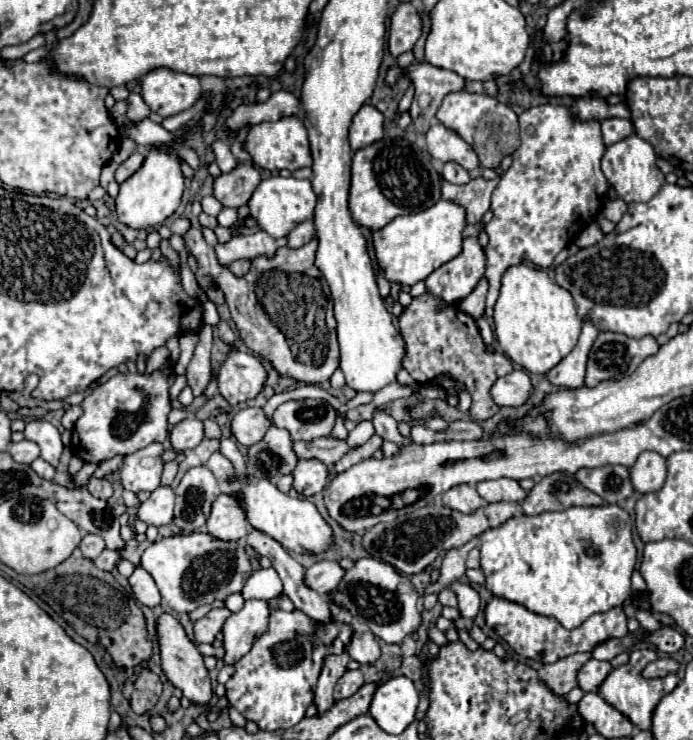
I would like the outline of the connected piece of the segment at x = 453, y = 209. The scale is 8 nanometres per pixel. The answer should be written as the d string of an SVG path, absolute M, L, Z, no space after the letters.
M438 201L424 213L412 217L396 217L384 229L374 231L374 249L378 265L384 269L386 279L402 285L414 285L424 281L434 269L452 261L462 253L466 209L454 201Z

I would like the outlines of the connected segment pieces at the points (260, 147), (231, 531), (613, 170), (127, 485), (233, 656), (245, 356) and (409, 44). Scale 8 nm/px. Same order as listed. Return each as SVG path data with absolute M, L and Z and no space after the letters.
M284 117L276 123L254 125L246 137L244 149L250 153L252 163L264 171L274 171L274 169L276 171L280 171L280 169L296 171L300 167L310 167L310 163L312 163L306 129L298 117Z
M222 493L212 503L212 513L206 521L206 533L218 541L240 541L248 535L248 523L244 521L244 513L240 513L240 505L232 495Z
M630 135L624 141L618 141L606 149L602 157L602 173L606 175L608 183L616 189L618 197L624 199L626 203L650 201L658 193L658 189L664 185L664 175L656 167L656 153L652 145L636 135Z
M152 443L148 447L128 455L124 459L124 467L120 469L120 481L122 481L124 489L134 491L134 493L138 493L138 491L154 491L160 485L160 475L162 475L162 467L164 467L160 455L162 455L162 443Z
M246 601L244 607L232 613L224 627L224 665L236 665L252 647L252 641L266 629L270 607L266 601Z
M230 351L218 373L218 391L230 403L238 405L262 393L268 373L252 353Z
M400 3L390 17L388 49L396 59L406 51L412 51L414 43L422 35L422 21L414 3Z

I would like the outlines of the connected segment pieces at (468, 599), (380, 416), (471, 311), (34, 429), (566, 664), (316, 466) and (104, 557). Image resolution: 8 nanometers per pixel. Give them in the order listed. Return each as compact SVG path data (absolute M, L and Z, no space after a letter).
M454 581L450 585L450 589L458 597L460 615L468 617L468 619L474 619L478 615L478 611L480 611L480 597L478 597L476 589L470 583L460 583L460 581Z
M374 411L374 415L372 415L372 423L374 423L374 429L376 429L376 433L382 437L382 439L388 439L388 441L394 441L394 443L398 443L398 445L408 445L410 443L410 439L404 439L400 433L398 433L398 429L396 429L396 419L392 417L392 415L388 415L388 413L384 413L384 411Z
M482 277L482 281L474 287L474 291L472 291L464 301L460 301L458 307L460 307L464 313L468 313L470 317L480 319L480 317L484 317L486 293L488 293L488 281L486 281L486 277Z
M34 419L26 423L24 437L28 441L34 441L40 447L40 457L48 461L52 467L58 467L60 455L62 455L65 445L60 441L58 429L46 421L46 419Z
M576 653L552 665L542 665L538 669L538 679L554 695L566 695L570 689L576 687L576 673L590 657L592 657L590 653Z
M298 461L294 475L294 491L310 497L328 485L328 467L320 461Z
M104 549L94 563L96 563L96 567L102 569L102 571L112 571L112 569L116 567L116 551Z

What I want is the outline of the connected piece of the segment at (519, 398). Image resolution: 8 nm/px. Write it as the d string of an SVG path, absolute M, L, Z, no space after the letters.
M512 371L500 379L490 389L490 395L498 407L520 407L528 399L532 383L526 371Z

